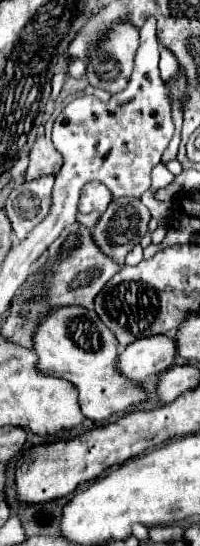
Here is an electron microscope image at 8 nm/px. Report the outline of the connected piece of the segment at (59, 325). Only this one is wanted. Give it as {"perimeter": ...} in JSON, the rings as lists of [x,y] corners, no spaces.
{"perimeter":[[[66,307],[50,311],[34,335],[34,351],[38,353],[40,371],[46,375],[68,379],[78,387],[80,409],[92,421],[108,421],[110,417],[126,415],[134,405],[148,399],[146,389],[140,383],[130,381],[116,369],[118,341],[114,333],[98,319],[94,309]]]}

